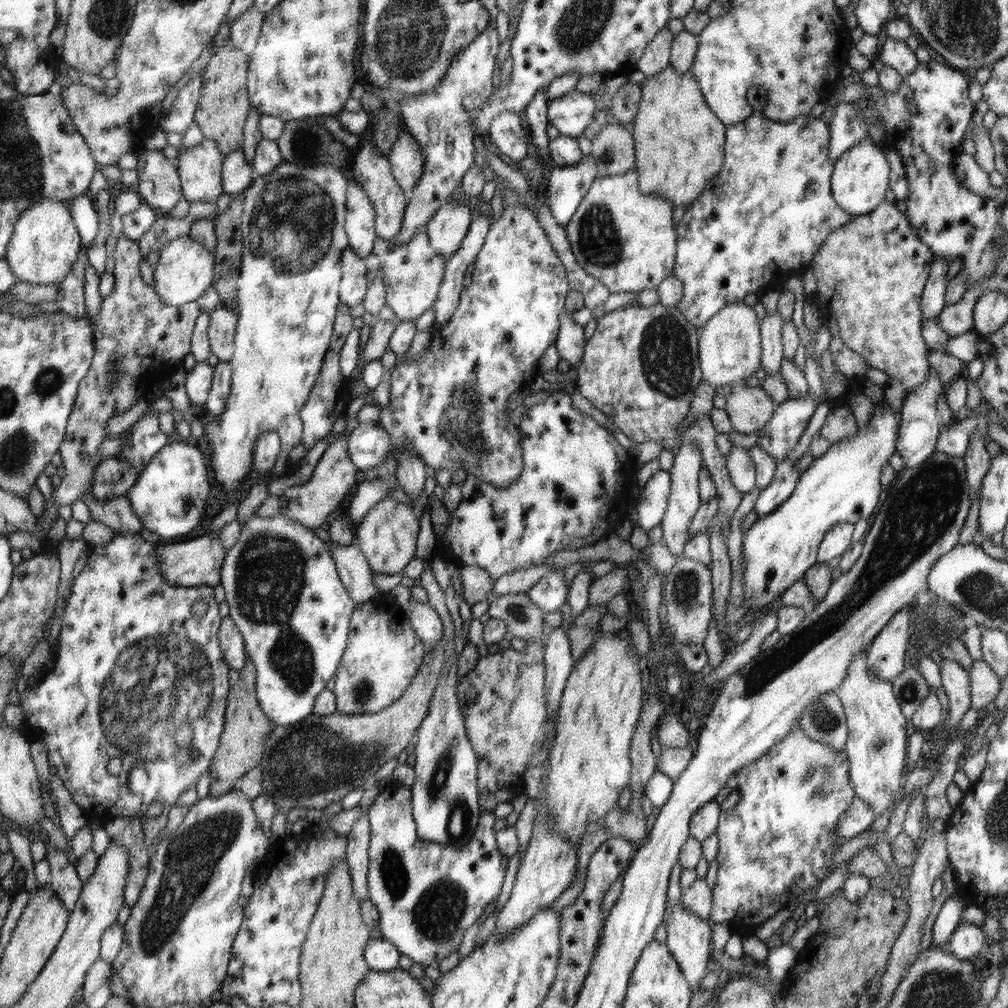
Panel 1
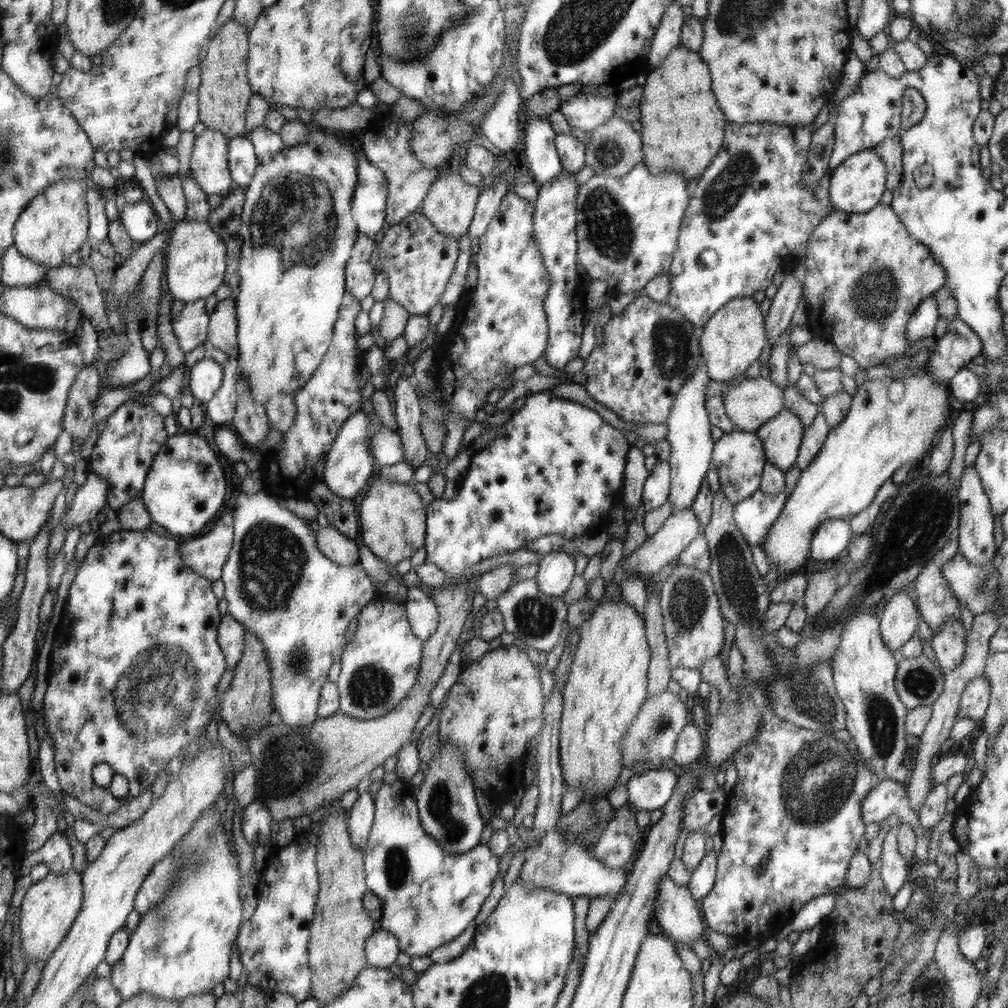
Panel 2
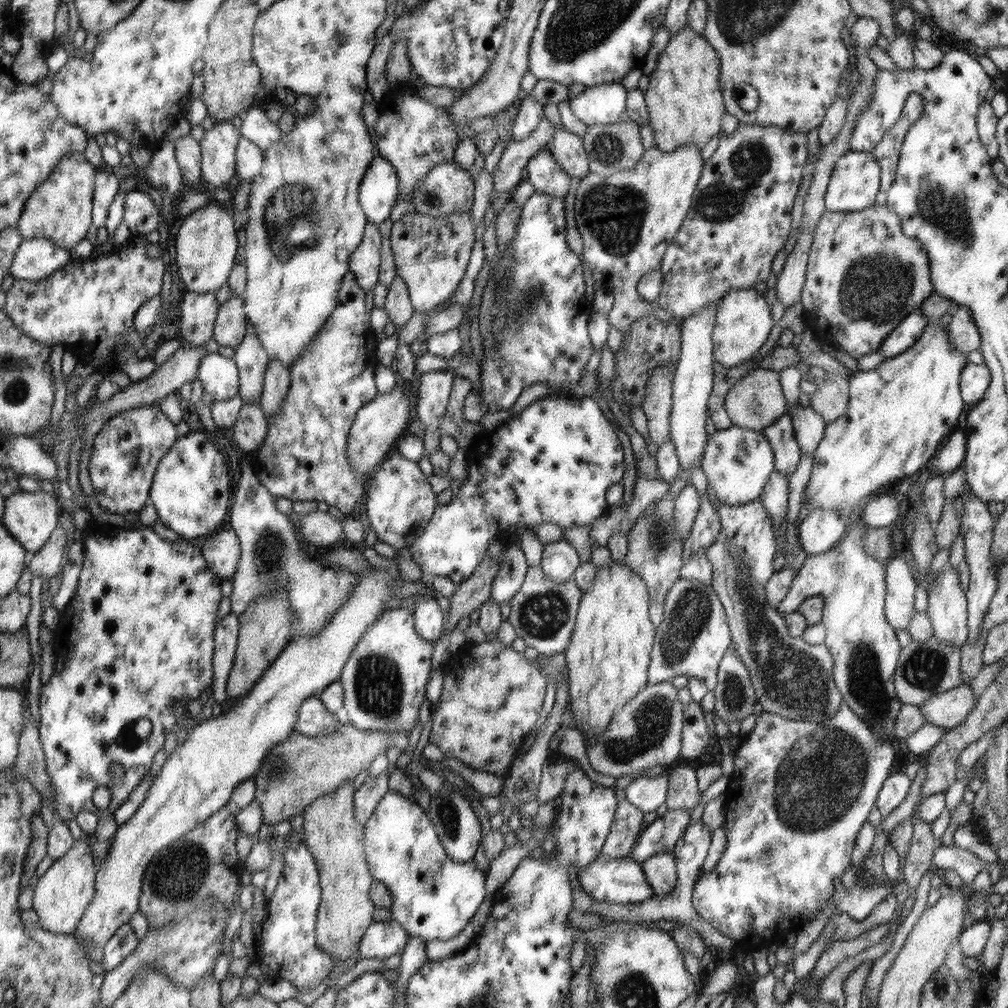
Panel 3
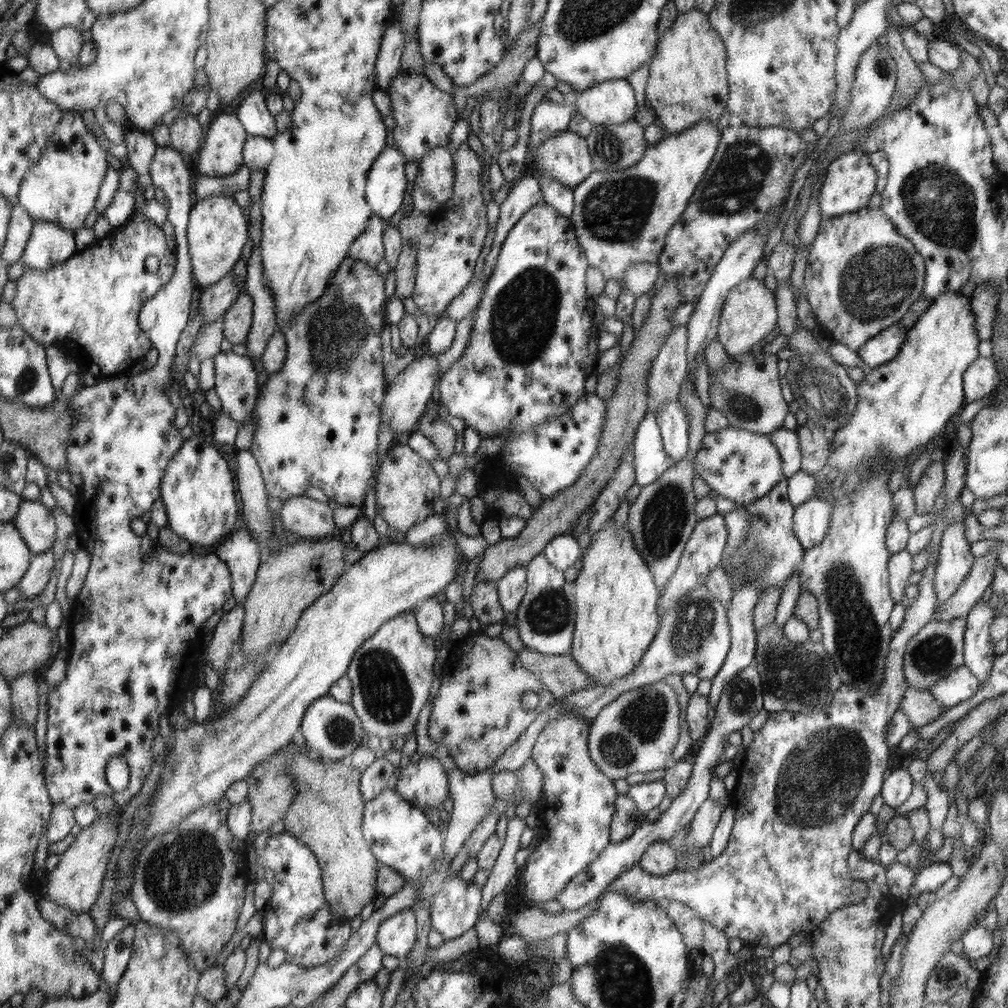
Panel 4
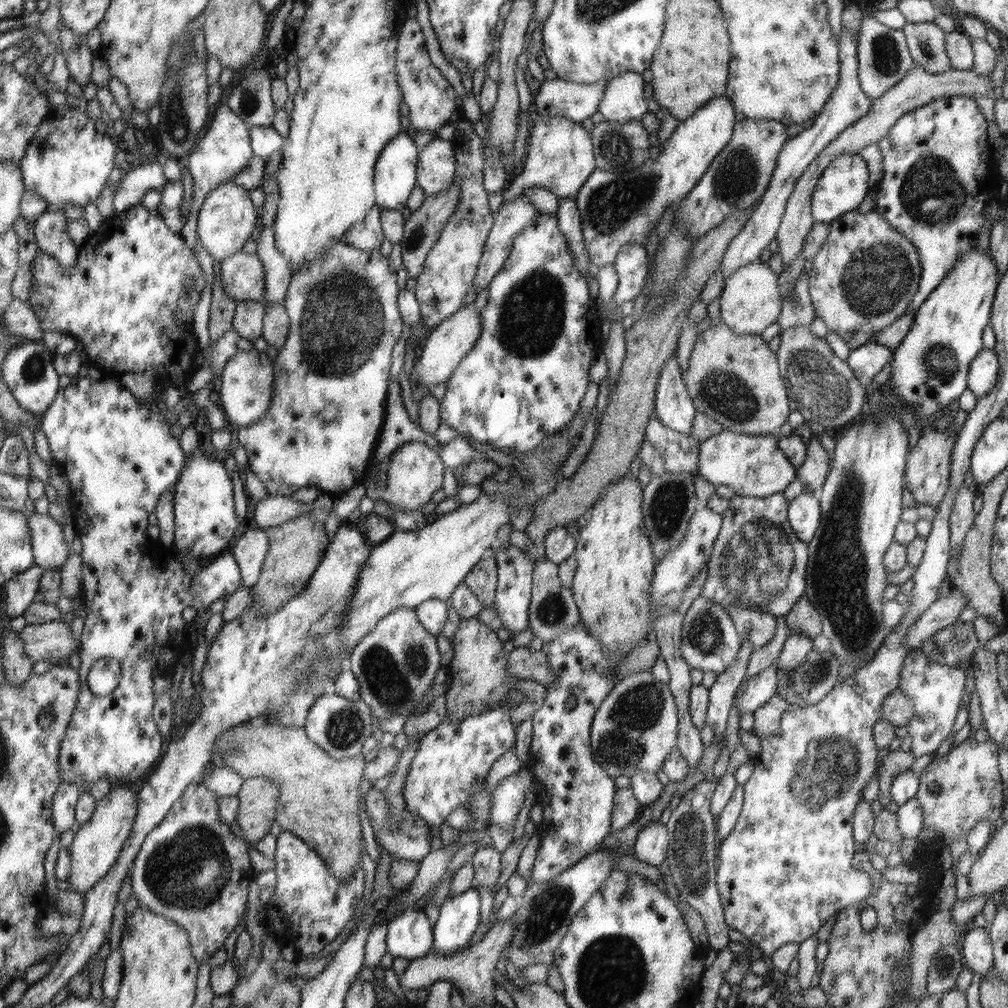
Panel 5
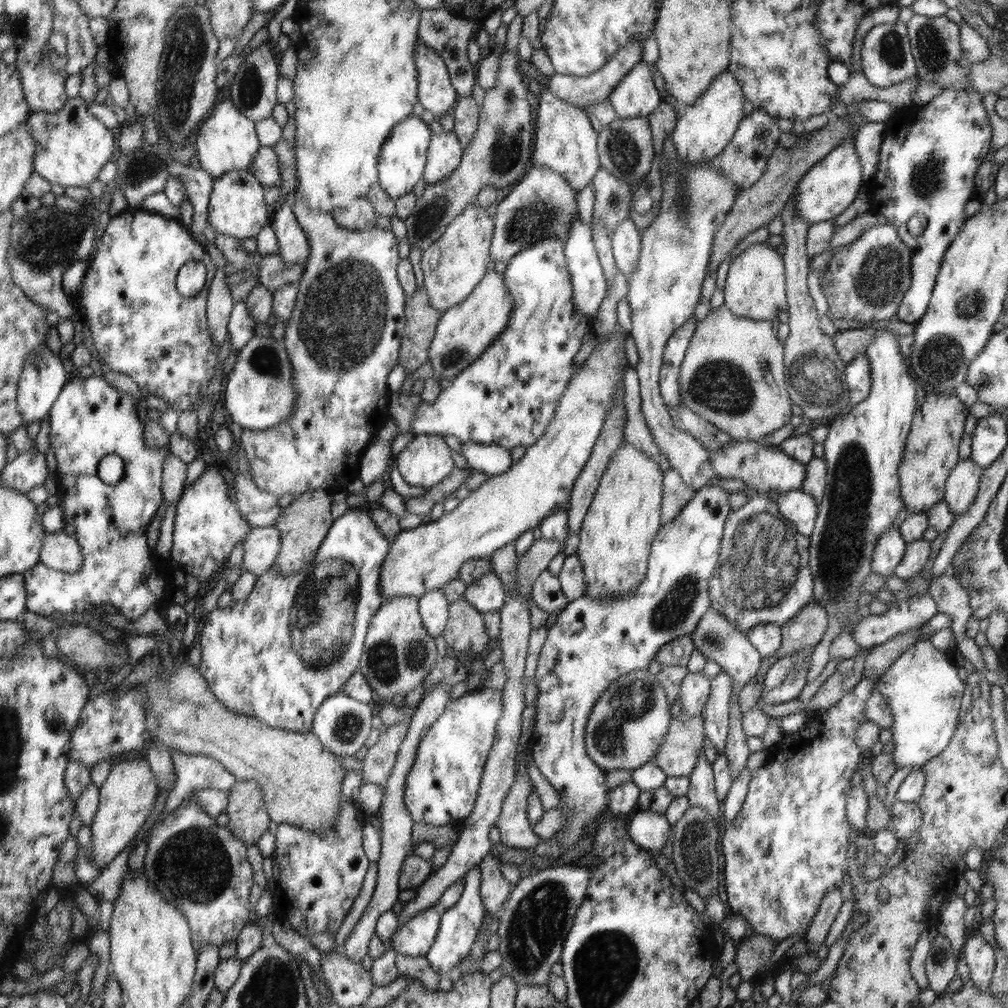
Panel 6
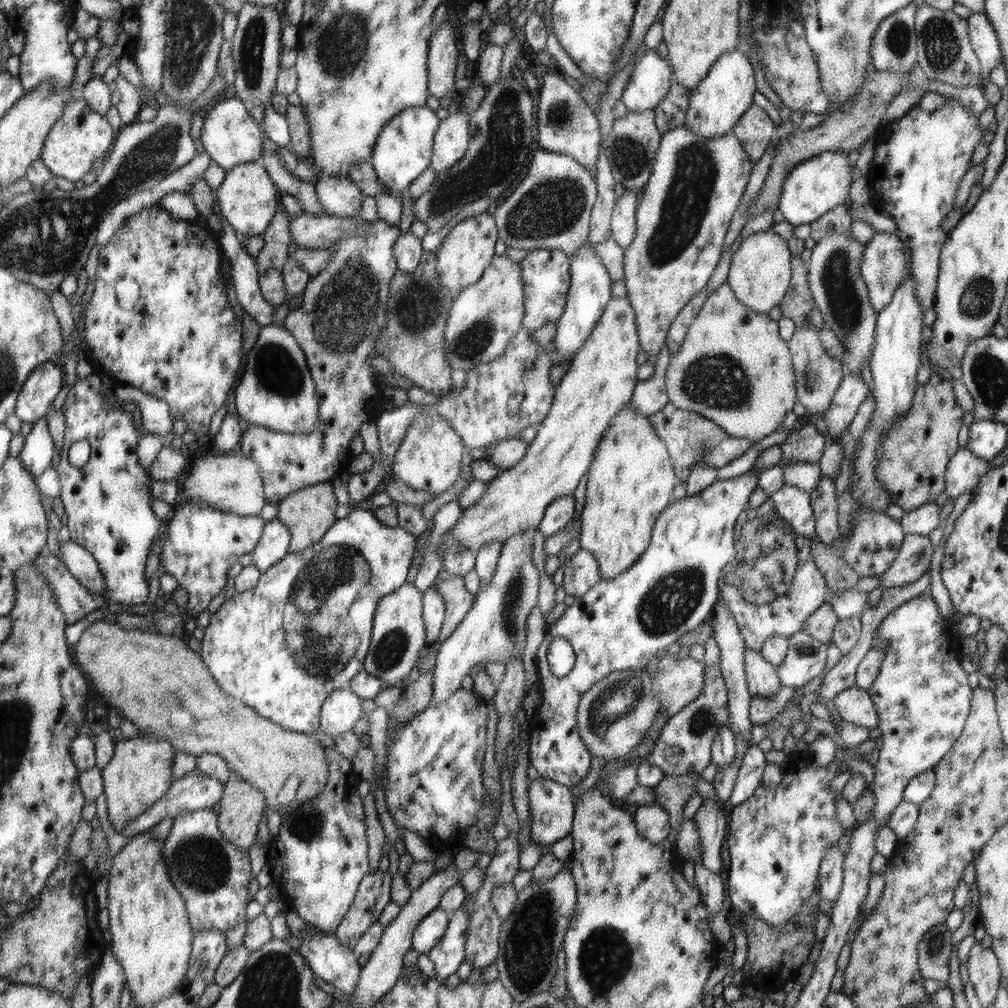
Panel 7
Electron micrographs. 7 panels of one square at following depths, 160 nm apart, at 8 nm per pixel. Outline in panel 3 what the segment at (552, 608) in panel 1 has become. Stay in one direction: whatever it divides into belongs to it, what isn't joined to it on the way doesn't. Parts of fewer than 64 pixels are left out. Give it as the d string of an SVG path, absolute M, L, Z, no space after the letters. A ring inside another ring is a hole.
M566 540L544 545L540 565L552 582L572 579L579 563L578 551Z

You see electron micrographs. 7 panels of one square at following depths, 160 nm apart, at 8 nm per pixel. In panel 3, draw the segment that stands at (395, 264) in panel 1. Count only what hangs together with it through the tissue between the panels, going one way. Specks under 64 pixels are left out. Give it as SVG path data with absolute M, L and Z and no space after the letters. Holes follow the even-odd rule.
M414 209L407 212L398 221L393 222L390 234L390 244L394 252L396 276L403 278L409 288L409 299L417 312L430 313L447 301L458 288L466 264L469 264L474 244L474 225L471 212L453 212L450 216L425 216L416 213Z

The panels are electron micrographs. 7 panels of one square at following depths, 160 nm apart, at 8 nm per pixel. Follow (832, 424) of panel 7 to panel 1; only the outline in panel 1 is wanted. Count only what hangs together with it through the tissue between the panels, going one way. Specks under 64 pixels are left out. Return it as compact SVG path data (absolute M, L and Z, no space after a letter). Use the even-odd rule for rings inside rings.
M934 257L934 263L930 267L929 279L926 281L921 296L921 309L924 322L938 317L946 304L946 289L949 279L947 276L949 262L944 258Z

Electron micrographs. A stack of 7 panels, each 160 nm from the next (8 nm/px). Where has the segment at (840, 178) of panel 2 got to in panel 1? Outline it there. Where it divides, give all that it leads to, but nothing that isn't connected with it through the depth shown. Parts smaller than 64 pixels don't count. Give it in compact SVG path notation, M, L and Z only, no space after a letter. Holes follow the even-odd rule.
M863 138L857 145L852 146L841 154L839 159L834 162L832 174L832 191L836 201L851 216L860 216L872 212L884 202L888 186L891 186L892 178L890 167L888 166L887 156L884 150L878 148L872 139Z

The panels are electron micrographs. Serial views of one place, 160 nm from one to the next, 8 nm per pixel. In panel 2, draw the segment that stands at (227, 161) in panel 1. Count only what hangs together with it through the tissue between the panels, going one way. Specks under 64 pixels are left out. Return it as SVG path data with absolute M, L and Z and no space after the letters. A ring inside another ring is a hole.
M236 136L228 140L229 169L236 186L245 188L254 178L259 165L254 145L248 137Z

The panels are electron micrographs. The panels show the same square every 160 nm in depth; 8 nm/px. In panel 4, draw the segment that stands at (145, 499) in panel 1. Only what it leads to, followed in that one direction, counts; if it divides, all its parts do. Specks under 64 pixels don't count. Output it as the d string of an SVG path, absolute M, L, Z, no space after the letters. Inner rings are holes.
M199 433L184 440L180 451L170 460L162 480L160 498L168 516L168 527L191 545L212 546L222 542L222 538L234 530L238 520L234 476L228 462L218 448Z

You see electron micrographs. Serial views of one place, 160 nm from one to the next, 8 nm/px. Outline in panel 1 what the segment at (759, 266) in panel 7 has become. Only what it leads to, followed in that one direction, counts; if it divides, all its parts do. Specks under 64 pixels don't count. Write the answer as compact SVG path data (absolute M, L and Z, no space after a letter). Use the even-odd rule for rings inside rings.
M743 301L724 307L702 326L697 349L705 382L717 388L752 376L760 368L760 352L764 350L760 348L760 329L756 310Z

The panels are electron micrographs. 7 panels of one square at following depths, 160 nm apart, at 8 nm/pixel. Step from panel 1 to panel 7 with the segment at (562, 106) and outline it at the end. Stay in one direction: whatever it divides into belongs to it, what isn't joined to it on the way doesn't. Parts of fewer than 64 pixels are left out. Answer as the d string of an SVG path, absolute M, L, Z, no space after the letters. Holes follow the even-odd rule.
M657 48L652 49L635 62L621 100L628 112L654 110L669 94L669 88L674 82L673 65L668 59L660 58Z

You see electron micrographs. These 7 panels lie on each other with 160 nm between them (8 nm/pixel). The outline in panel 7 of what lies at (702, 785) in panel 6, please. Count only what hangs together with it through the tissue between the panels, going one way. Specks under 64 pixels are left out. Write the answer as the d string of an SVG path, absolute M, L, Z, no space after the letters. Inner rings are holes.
M703 800L693 816L702 846L701 863L716 874L722 870L722 846L727 835L728 822L720 802Z

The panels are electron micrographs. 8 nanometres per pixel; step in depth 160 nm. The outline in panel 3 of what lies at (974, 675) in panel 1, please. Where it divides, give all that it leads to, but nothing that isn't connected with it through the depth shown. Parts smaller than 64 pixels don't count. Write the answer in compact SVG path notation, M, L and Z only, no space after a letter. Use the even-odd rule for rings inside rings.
M960 685L927 698L918 708L930 724L942 728L954 728L961 725L966 717L975 709L977 698L970 685Z

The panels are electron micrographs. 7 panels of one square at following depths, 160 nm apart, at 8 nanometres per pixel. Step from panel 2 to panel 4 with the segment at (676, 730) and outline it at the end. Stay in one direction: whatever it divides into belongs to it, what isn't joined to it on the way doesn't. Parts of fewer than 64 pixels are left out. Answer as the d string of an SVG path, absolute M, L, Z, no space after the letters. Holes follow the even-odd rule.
M665 680L622 693L589 726L589 755L612 780L669 766L680 736L680 708Z

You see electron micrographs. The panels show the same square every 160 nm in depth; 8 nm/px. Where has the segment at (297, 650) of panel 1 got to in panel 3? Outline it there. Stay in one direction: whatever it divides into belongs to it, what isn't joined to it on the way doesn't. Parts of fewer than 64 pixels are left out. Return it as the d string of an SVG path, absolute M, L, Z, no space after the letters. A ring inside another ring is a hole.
M250 456L246 460L244 457L242 459L242 472L230 511L230 527L241 538L241 558L231 580L231 612L243 614L258 597L270 595L272 591L286 587L293 610L290 639L297 638L299 634L317 634L348 601L354 585L359 582L360 574L339 571L330 565L323 565L314 556L308 556L306 548L302 548L300 544L302 540L298 540L296 526L286 514L276 510L273 494L266 490L254 473L251 461ZM314 696L302 701L297 712L295 730L304 736L320 738L326 734L338 733L341 724L336 715L322 704L320 697Z

